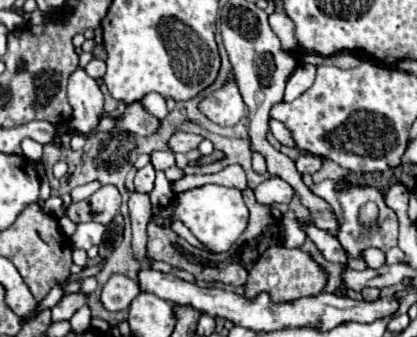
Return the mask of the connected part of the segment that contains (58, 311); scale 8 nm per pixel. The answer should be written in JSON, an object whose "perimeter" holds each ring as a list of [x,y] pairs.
{"perimeter":[[[75,291],[71,295],[63,295],[63,299],[51,309],[53,321],[71,319],[77,309],[81,309],[83,305],[87,305],[87,299],[89,299],[89,295],[85,295],[83,291]]]}

